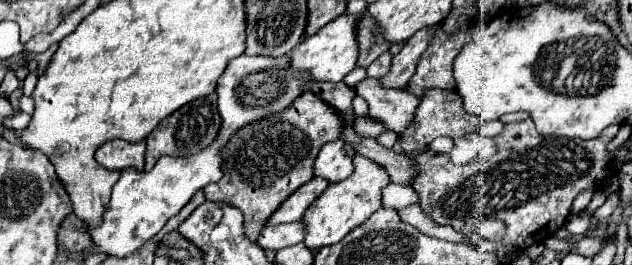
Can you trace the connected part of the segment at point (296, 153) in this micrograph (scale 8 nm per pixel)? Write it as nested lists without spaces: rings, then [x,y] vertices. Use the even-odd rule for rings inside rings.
[[[303,91],[287,109],[247,123],[231,135],[221,151],[223,177],[203,189],[207,201],[223,201],[239,207],[245,215],[245,233],[251,241],[265,227],[271,211],[295,189],[311,181],[311,167],[319,149],[339,137],[339,119],[331,107],[323,107],[317,95]]]

